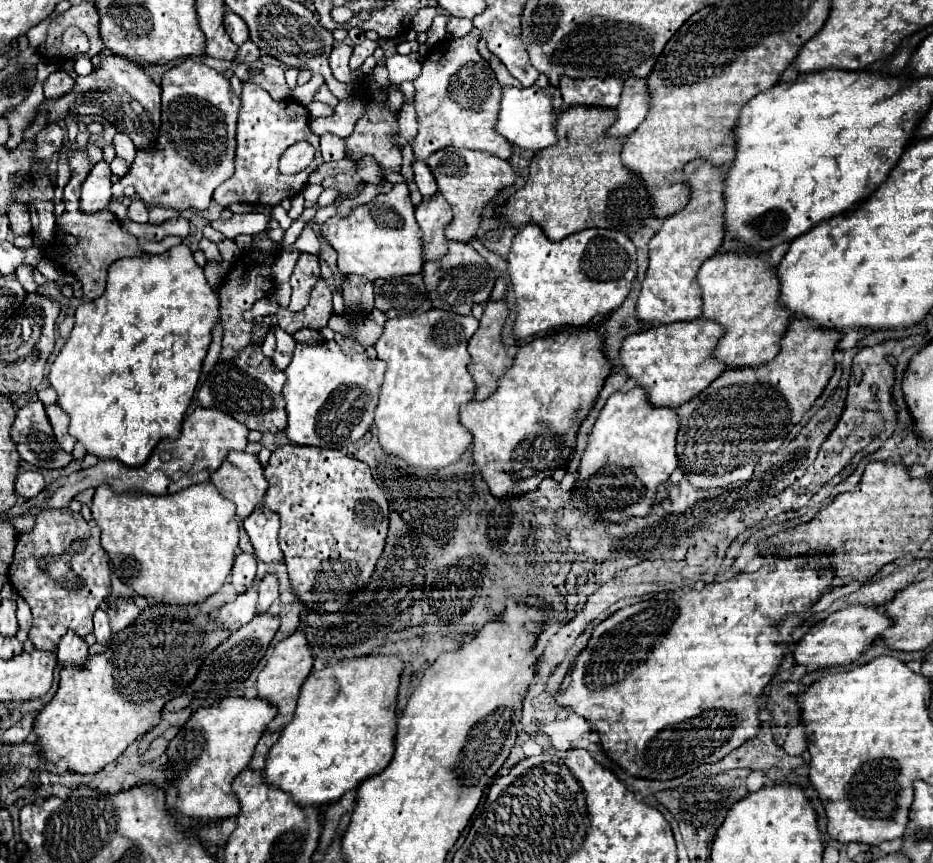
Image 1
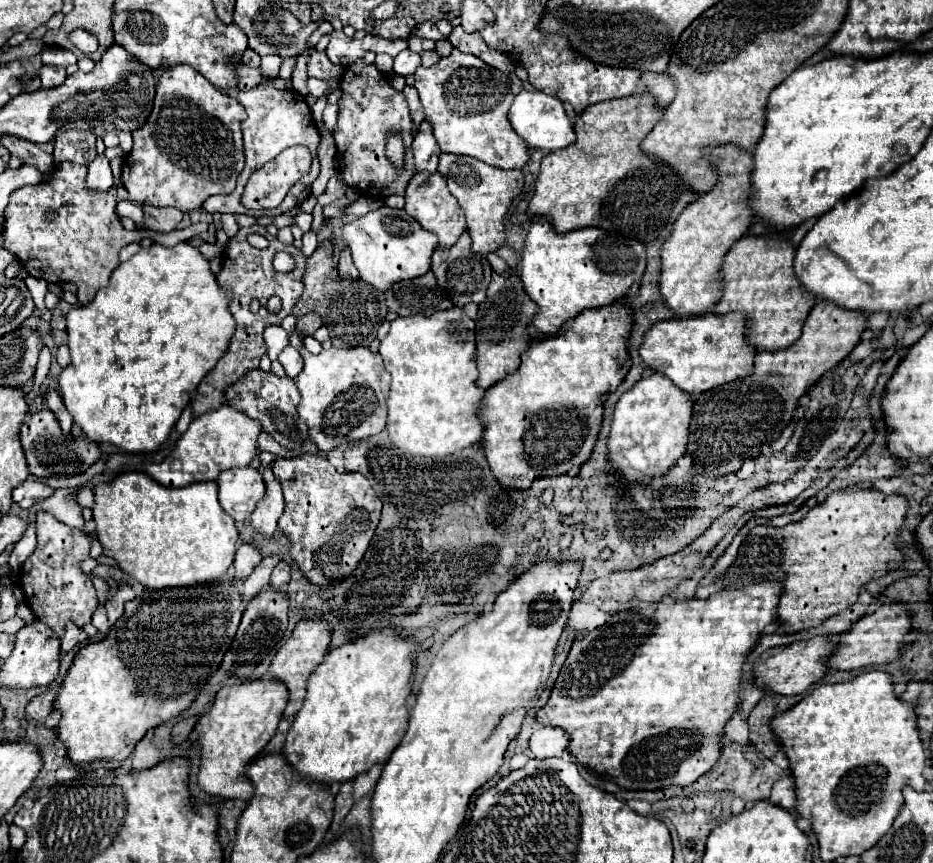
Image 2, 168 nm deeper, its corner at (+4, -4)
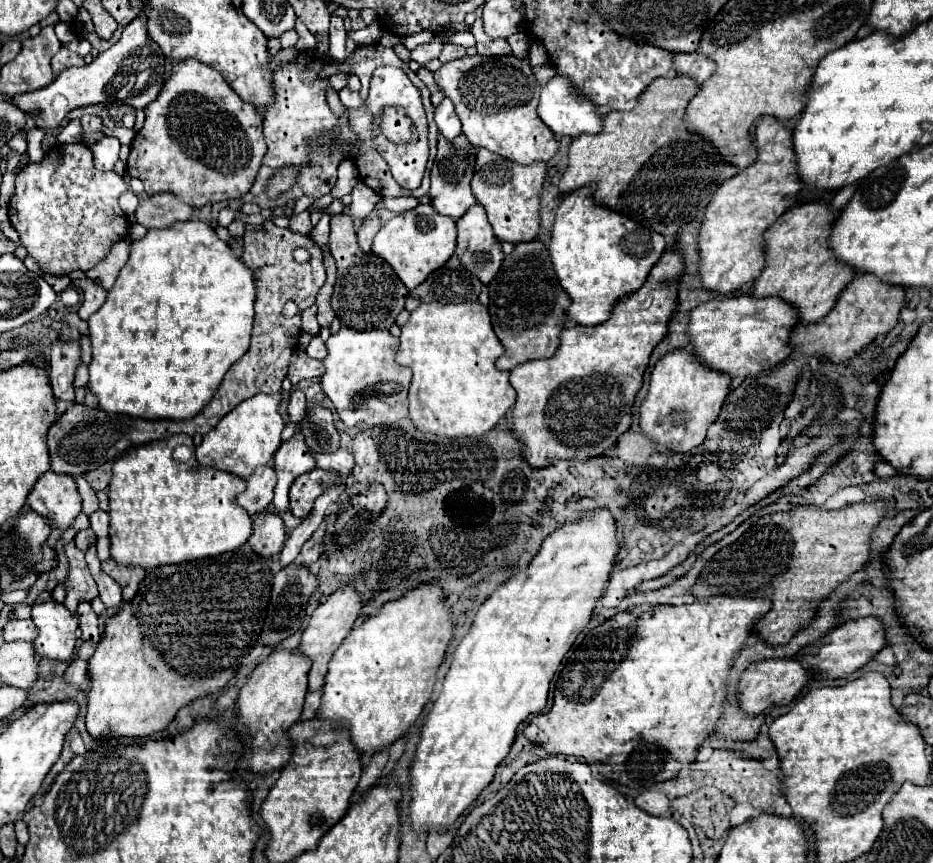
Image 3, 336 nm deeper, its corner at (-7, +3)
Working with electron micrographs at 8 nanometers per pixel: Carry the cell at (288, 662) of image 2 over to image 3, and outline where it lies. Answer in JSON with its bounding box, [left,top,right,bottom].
[298,587,362,691]

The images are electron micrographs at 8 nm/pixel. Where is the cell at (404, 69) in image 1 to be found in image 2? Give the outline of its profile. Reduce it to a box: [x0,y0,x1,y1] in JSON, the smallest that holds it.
[395,50,421,76]

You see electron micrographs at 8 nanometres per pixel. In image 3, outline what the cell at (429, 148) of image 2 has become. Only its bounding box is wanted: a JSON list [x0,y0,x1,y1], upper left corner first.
[434,99,460,141]

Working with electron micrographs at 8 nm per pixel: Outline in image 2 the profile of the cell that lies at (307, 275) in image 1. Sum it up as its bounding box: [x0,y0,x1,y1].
[293,240,387,348]

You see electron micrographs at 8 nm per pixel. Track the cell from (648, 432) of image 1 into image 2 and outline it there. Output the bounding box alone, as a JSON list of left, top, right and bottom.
[609,372,693,482]

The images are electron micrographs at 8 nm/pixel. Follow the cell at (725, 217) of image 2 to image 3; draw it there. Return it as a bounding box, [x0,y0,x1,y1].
[698,117,802,295]

